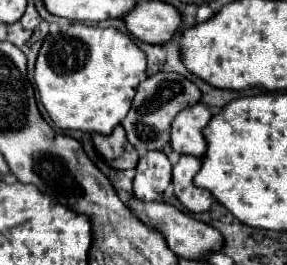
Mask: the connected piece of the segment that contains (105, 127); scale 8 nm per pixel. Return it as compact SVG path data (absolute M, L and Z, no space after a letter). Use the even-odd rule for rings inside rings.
M71 24L45 38L35 62L35 80L41 102L59 130L111 134L131 108L137 86L145 76L145 62L145 54L127 34L115 28Z

